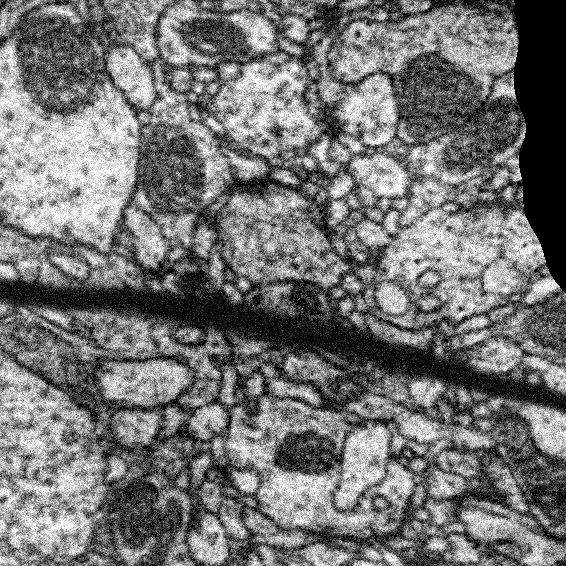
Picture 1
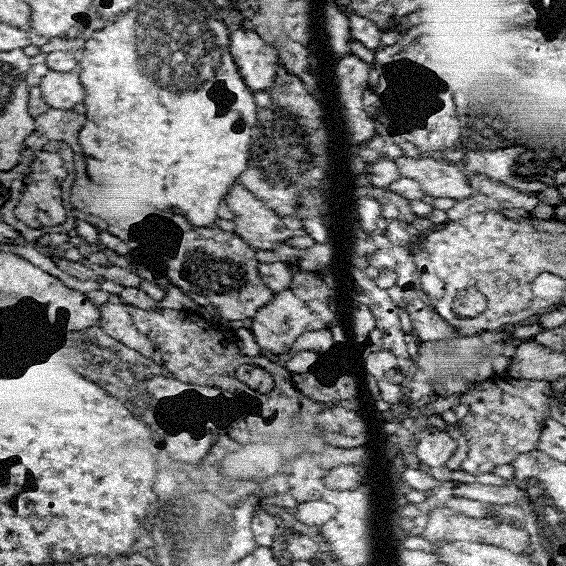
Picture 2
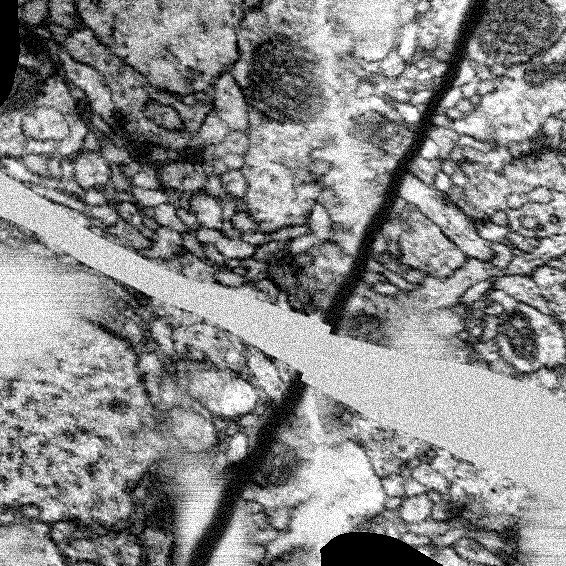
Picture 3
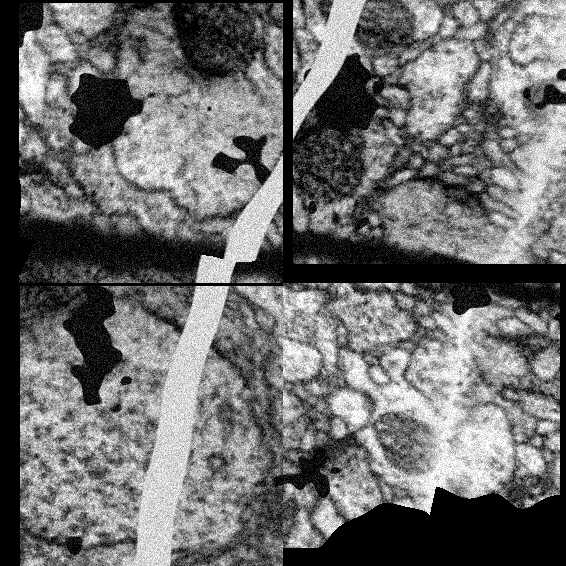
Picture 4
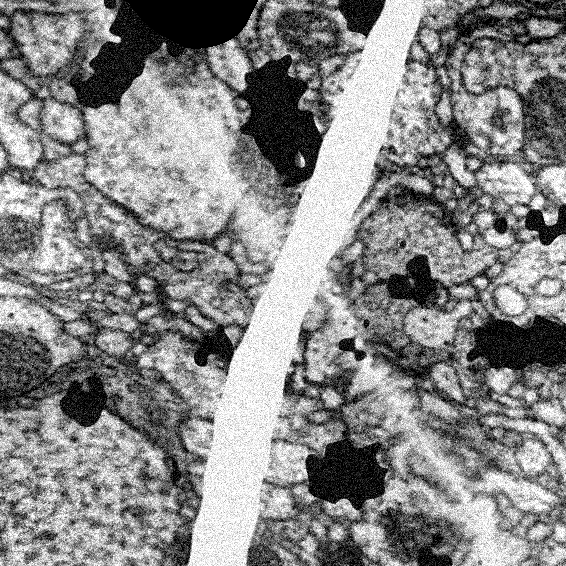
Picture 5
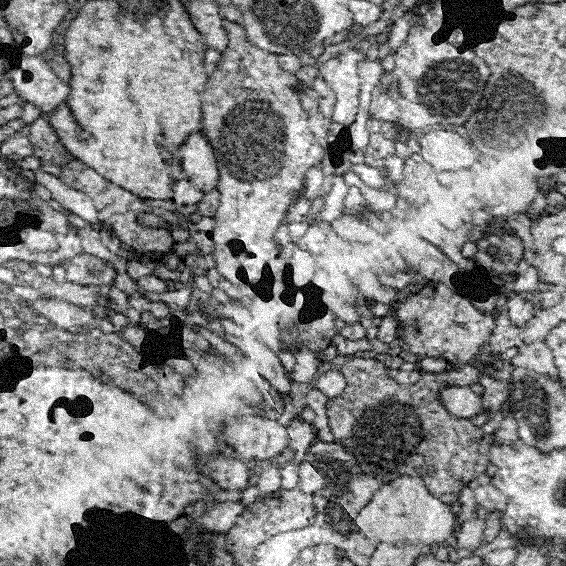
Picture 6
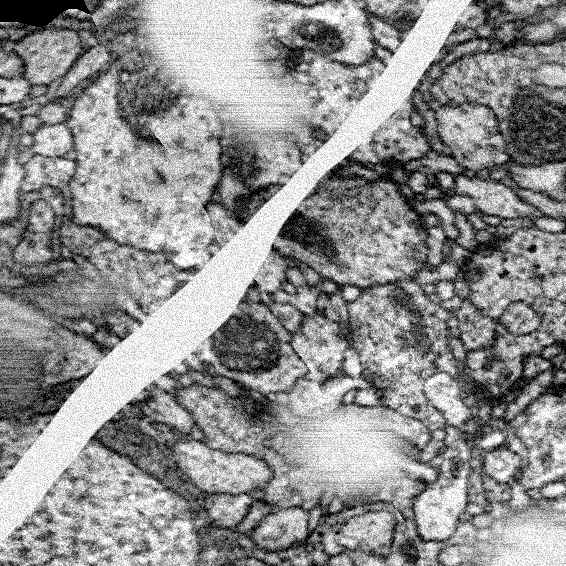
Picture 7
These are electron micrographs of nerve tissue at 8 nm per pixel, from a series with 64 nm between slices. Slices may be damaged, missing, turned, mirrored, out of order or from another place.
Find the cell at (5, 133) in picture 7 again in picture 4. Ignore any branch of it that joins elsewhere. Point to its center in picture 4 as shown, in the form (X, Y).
(24, 58)

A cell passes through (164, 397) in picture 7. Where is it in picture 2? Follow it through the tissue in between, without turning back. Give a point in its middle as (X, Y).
(117, 323)

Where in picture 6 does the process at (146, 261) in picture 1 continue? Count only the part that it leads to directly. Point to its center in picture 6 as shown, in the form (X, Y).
(198, 160)

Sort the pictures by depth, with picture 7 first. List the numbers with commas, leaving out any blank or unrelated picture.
7, 2, 1, 5, 4, 3, 6

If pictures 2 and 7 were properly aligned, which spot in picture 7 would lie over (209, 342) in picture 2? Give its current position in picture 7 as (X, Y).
(241, 413)

